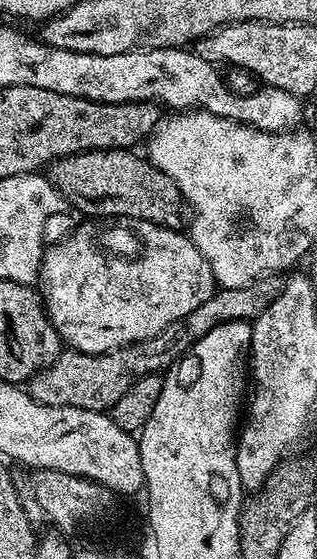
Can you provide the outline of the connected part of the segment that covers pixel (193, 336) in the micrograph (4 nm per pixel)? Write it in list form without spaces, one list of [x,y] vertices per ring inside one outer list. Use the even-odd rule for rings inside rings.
[[[257,281],[250,287],[239,287],[238,289],[226,287],[217,290],[216,294],[210,297],[210,301],[206,301],[198,309],[194,309],[194,313],[188,315],[186,322],[174,323],[162,333],[154,336],[153,339],[147,339],[141,343],[132,343],[128,347],[118,347],[114,351],[107,351],[101,355],[91,355],[85,351],[73,351],[71,349],[61,350],[59,357],[47,370],[40,371],[39,374],[32,376],[30,394],[39,403],[54,405],[55,407],[73,407],[74,409],[86,409],[87,411],[110,409],[134,385],[137,379],[144,378],[147,375],[167,372],[169,368],[180,362],[180,358],[186,354],[193,343],[197,343],[205,333],[210,329],[214,329],[219,323],[229,323],[239,319],[253,321],[259,317],[278,292],[277,285],[275,286],[268,282],[272,281]]]

